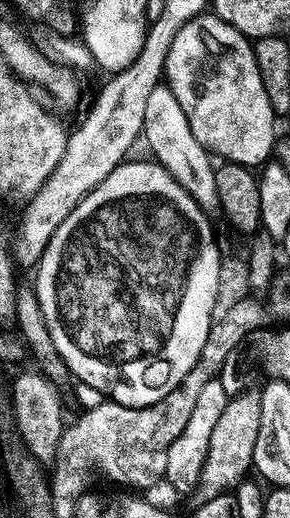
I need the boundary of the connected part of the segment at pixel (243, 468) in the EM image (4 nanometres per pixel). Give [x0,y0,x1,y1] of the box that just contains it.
[198,387,261,502]

